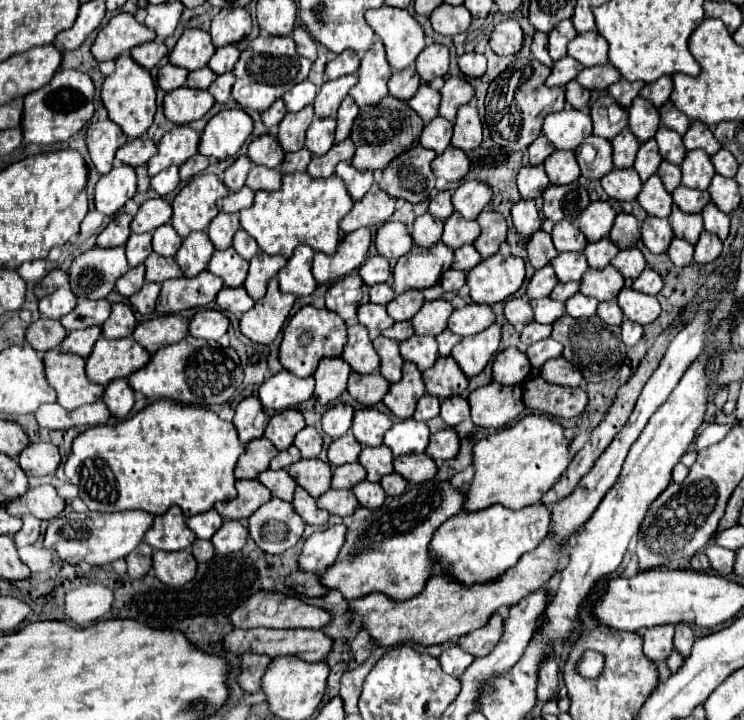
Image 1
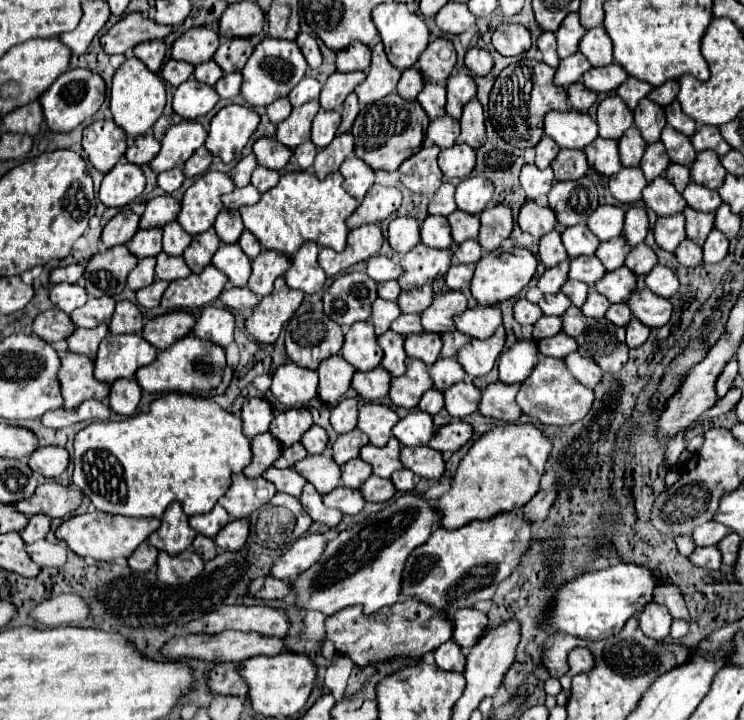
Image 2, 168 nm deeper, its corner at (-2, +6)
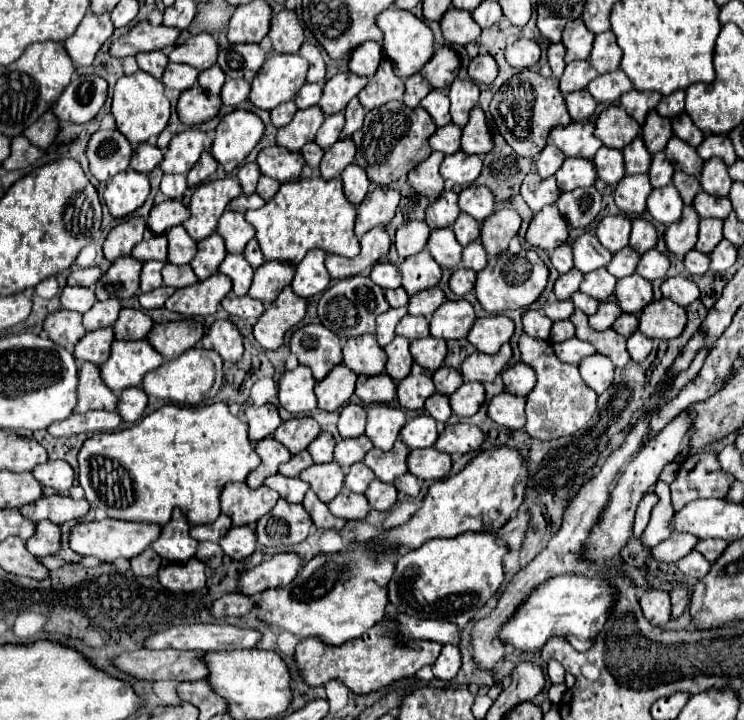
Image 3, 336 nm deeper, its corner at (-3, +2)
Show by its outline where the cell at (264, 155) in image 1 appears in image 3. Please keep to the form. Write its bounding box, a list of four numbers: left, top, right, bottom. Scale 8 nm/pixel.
[257,145,305,183]

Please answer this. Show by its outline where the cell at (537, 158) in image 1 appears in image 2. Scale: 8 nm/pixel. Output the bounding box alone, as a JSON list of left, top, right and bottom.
[534,137,560,169]

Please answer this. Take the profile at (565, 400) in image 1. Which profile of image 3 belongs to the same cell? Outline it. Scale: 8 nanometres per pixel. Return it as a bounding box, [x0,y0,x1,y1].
[519,333,597,441]

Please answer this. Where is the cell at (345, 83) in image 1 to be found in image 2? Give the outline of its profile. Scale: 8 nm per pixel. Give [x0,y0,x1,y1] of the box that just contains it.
[320,71,366,111]

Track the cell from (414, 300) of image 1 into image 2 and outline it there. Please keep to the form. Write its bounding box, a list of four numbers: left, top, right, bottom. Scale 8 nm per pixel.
[398,285,434,313]

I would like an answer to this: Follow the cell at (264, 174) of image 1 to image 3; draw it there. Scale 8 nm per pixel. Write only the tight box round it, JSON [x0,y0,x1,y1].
[257,175,281,201]

